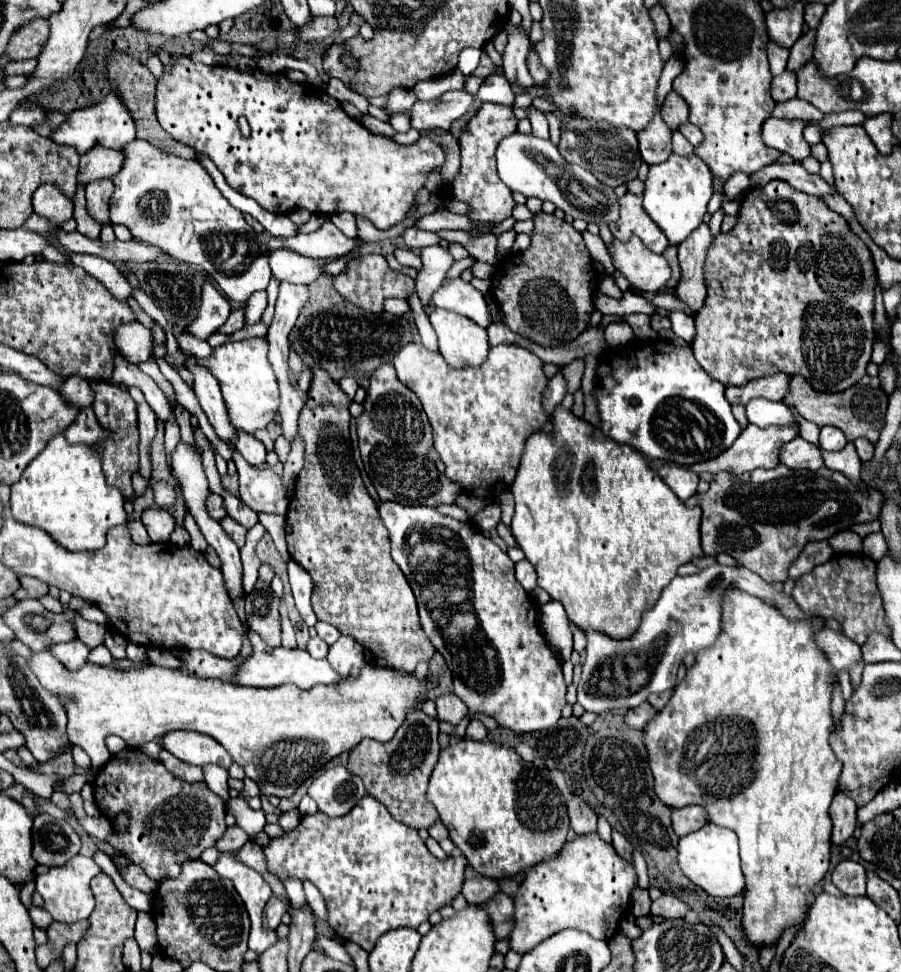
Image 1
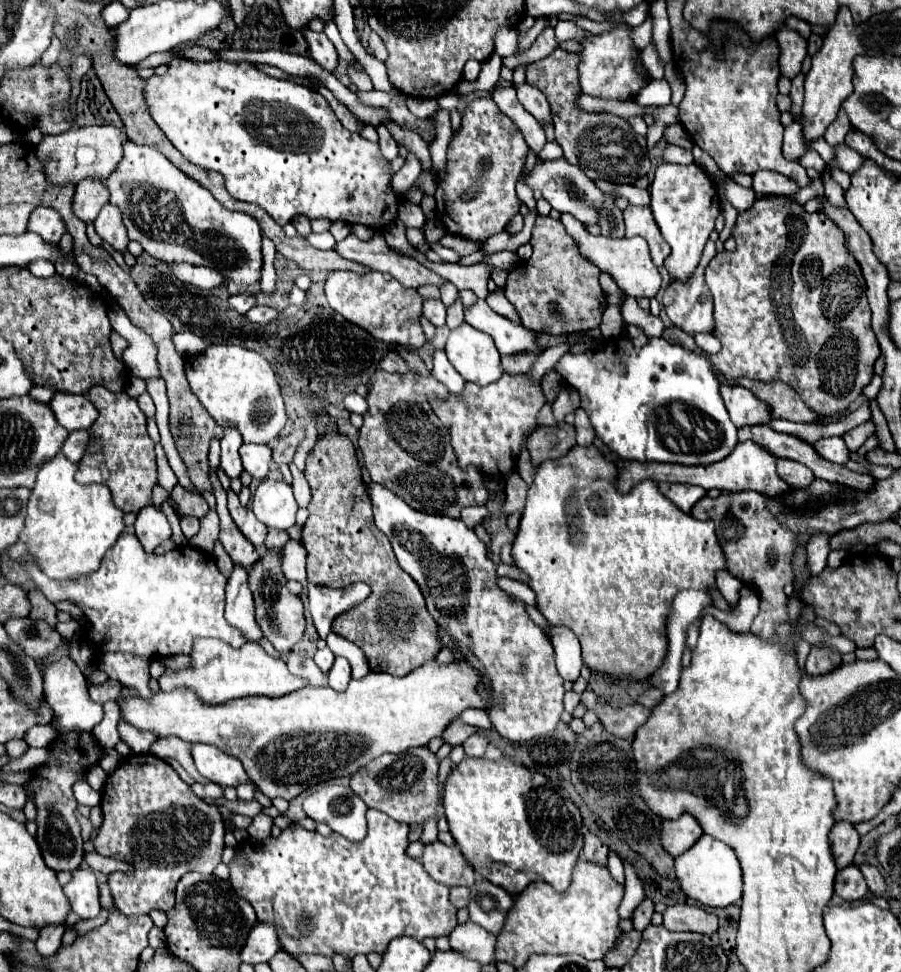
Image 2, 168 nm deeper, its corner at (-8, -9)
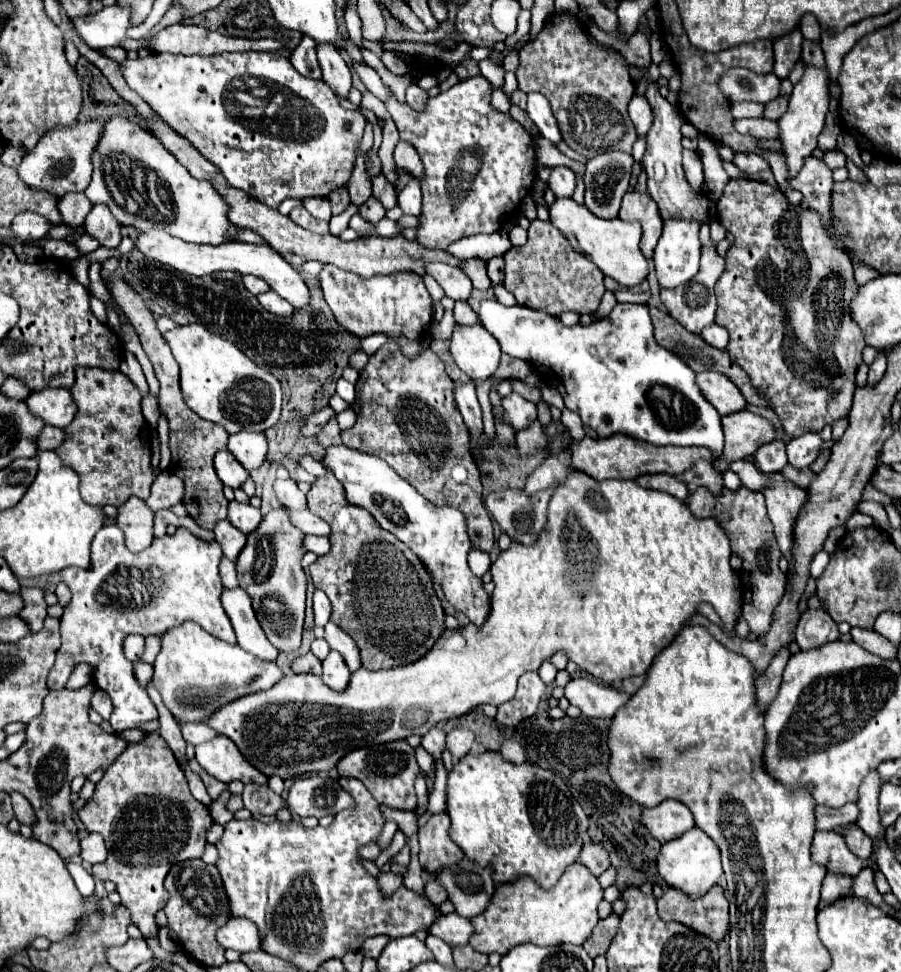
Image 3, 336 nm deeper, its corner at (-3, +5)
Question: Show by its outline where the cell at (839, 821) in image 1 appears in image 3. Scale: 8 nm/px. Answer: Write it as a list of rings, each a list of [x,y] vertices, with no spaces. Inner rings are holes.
[[[816,832],[812,842],[812,860],[822,864],[828,872],[856,876],[862,868],[870,866],[870,860],[858,860],[846,846],[838,832]]]

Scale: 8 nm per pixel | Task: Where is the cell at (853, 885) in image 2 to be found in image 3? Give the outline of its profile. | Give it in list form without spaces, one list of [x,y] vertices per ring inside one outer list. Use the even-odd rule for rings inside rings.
[[[826,874],[824,884],[822,884],[822,896],[820,896],[820,900],[834,902],[834,900],[846,896],[848,890],[850,890],[850,886],[852,886],[852,878],[842,876],[842,874]]]

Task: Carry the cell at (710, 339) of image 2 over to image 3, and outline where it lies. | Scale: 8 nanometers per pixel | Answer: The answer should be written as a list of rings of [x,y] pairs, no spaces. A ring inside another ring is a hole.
[[[712,324],[710,328],[704,328],[704,332],[700,334],[710,346],[714,346],[714,348],[722,348],[722,350],[726,350],[726,346],[728,346],[728,330],[726,328],[722,328],[722,326],[718,326],[718,324]]]

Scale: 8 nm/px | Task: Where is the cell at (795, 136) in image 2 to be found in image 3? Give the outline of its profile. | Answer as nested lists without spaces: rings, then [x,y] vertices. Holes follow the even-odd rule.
[[[750,118],[750,120],[736,120],[734,122],[736,132],[740,134],[750,134],[754,138],[766,138],[766,140],[774,140],[774,136],[778,136],[778,124],[766,118]]]

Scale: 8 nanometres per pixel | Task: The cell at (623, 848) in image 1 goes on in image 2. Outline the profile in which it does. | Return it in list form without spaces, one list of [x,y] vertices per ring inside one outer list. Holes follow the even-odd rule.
[[[625,860],[625,896],[619,906],[619,916],[631,918],[631,914],[635,912],[635,908],[641,904],[643,898],[645,898],[643,882],[639,882],[639,876],[637,876],[633,864],[629,860]]]

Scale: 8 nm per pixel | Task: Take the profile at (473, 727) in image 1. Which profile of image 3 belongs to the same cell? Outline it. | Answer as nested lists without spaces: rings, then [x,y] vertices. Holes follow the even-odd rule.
[[[456,728],[446,736],[446,748],[452,754],[452,760],[458,762],[462,756],[468,754],[470,746],[474,742],[474,732],[466,730],[466,728]]]

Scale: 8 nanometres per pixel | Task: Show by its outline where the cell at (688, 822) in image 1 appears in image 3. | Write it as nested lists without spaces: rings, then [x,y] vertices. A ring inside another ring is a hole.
[[[662,800],[662,804],[642,810],[642,824],[658,842],[664,844],[694,828],[694,818],[682,802]]]

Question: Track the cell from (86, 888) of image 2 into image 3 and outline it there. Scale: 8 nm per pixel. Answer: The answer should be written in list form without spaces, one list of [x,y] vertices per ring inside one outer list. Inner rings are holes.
[[[68,862],[66,868],[68,868],[78,892],[82,896],[92,896],[94,894],[94,878],[92,878],[92,874],[86,872],[82,864],[74,864],[74,862]]]

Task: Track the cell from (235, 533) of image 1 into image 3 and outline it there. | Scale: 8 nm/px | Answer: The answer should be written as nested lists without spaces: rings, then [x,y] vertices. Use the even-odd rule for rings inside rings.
[[[222,520],[220,524],[216,524],[214,536],[216,536],[216,542],[222,546],[224,556],[232,562],[238,558],[240,550],[246,544],[246,536],[240,530],[236,530],[228,520]]]

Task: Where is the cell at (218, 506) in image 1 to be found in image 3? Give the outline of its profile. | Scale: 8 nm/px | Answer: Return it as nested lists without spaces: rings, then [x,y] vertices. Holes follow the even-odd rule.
[[[164,470],[156,476],[156,480],[152,484],[152,492],[144,502],[156,512],[156,510],[172,508],[174,504],[178,504],[182,500],[182,494],[184,494],[182,480],[178,476],[174,476],[172,472]]]

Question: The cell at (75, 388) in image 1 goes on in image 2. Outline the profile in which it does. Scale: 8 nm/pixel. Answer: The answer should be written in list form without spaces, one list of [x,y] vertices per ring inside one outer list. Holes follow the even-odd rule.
[[[57,392],[51,400],[51,410],[63,428],[73,430],[89,430],[97,418],[97,410],[85,394],[63,394]]]

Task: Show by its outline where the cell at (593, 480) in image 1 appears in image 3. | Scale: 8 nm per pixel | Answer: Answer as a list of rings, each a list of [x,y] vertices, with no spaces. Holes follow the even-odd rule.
[[[564,450],[560,454],[548,454],[548,458],[544,460],[544,464],[526,480],[526,492],[528,494],[538,492],[538,490],[546,490],[550,486],[556,486],[554,496],[552,496],[550,506],[548,506],[548,524],[546,524],[546,528],[540,534],[540,540],[536,544],[524,546],[524,544],[512,542],[510,550],[502,552],[498,556],[498,560],[492,564],[490,572],[492,572],[492,580],[494,580],[494,592],[490,594],[490,616],[486,618],[486,624],[480,624],[480,626],[468,624],[468,626],[458,628],[458,630],[446,630],[438,638],[438,642],[434,644],[434,648],[424,658],[420,658],[420,660],[416,660],[412,664],[396,666],[396,668],[388,668],[388,670],[366,670],[366,668],[360,668],[360,670],[356,670],[352,674],[350,686],[344,692],[330,690],[326,684],[322,684],[322,678],[318,678],[314,674],[286,674],[270,690],[256,692],[256,694],[250,694],[250,696],[242,696],[242,698],[230,702],[230,704],[222,706],[210,720],[206,720],[206,724],[212,726],[218,734],[228,736],[238,746],[238,750],[242,752],[242,756],[254,768],[258,768],[266,776],[280,774],[286,780],[286,778],[300,776],[300,774],[306,774],[306,772],[324,772],[324,770],[330,770],[330,768],[336,766],[336,762],[342,756],[346,756],[346,752],[352,752],[356,748],[364,748],[364,746],[368,746],[368,742],[370,744],[384,744],[384,742],[392,742],[392,740],[402,740],[402,738],[406,738],[410,734],[424,736],[438,722],[450,720],[450,718],[456,718],[456,716],[464,716],[470,710],[474,710],[476,706],[482,706],[482,704],[500,706],[502,702],[514,698],[518,678],[524,672],[538,670],[540,664],[544,660],[550,660],[556,650],[564,652],[568,656],[568,660],[572,660],[572,662],[578,664],[578,668],[586,670],[588,674],[592,674],[594,678],[598,678],[598,680],[602,680],[606,684],[620,682],[620,680],[630,678],[630,676],[646,674],[646,670],[650,668],[654,656],[660,650],[664,650],[674,640],[674,636],[678,634],[678,630],[682,628],[682,624],[698,612],[698,604],[700,602],[710,604],[716,610],[716,614],[720,616],[724,628],[728,632],[734,632],[734,626],[736,626],[736,622],[742,616],[740,614],[742,612],[742,592],[740,592],[740,586],[738,586],[738,578],[734,576],[734,572],[730,568],[730,554],[732,552],[730,552],[730,544],[728,544],[728,538],[722,532],[722,528],[712,518],[708,518],[708,520],[696,520],[690,514],[690,510],[680,500],[676,500],[674,496],[670,496],[666,492],[640,488],[634,480],[598,482],[598,480],[594,480],[594,478],[590,478],[590,476],[586,476],[582,472],[568,470],[568,464],[570,464],[570,452],[568,450]]]

